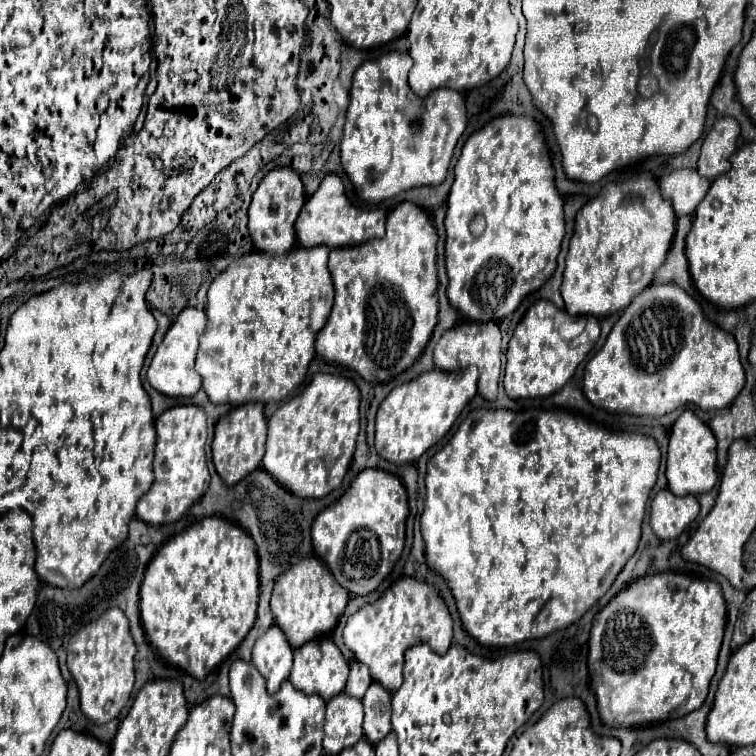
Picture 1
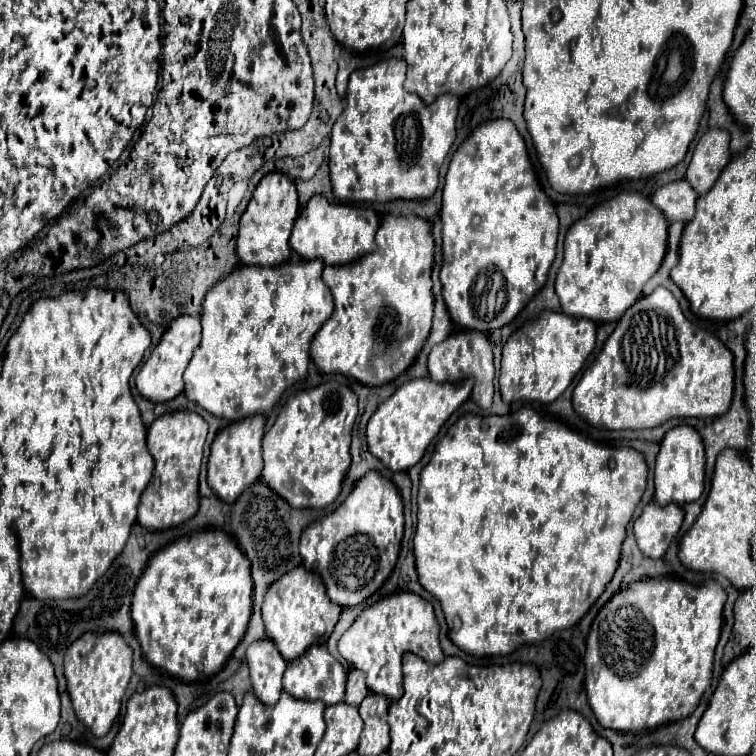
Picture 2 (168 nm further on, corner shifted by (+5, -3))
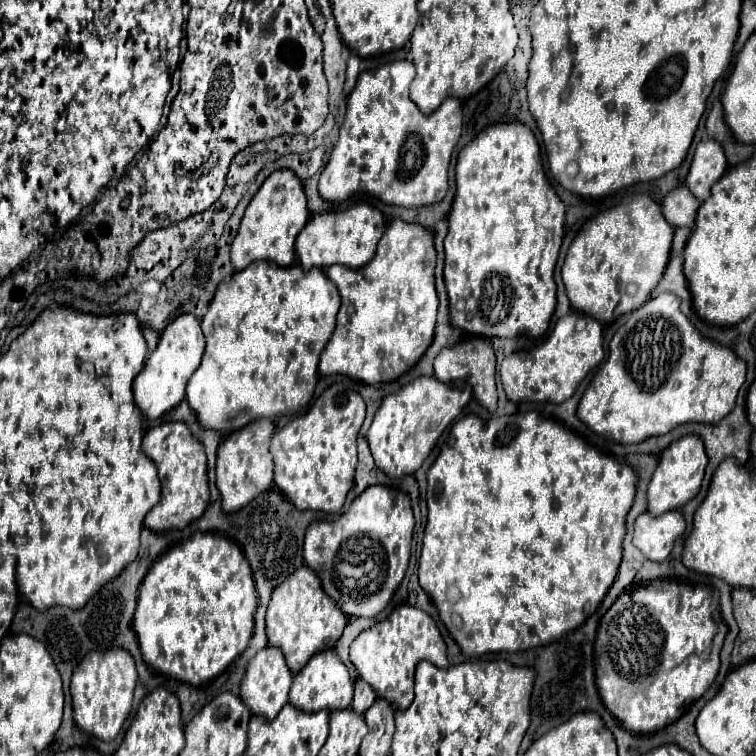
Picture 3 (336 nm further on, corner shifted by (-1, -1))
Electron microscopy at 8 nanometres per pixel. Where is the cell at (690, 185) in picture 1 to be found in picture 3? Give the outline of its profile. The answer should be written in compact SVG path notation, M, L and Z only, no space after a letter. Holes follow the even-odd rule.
M686 186L674 188L662 202L662 214L668 220L670 226L694 226L696 212L700 208L700 202L686 190Z

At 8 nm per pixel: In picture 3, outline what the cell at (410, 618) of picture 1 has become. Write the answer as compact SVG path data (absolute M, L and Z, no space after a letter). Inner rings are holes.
M402 604L384 622L364 630L350 646L350 660L358 676L368 682L380 698L386 698L396 708L406 710L414 700L414 670L422 660L434 662L438 668L448 666L446 644L436 628L436 622L420 608Z

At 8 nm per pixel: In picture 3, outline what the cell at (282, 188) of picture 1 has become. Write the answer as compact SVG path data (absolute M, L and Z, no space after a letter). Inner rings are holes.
M290 170L272 172L254 194L242 216L238 232L232 240L232 266L236 270L244 270L254 260L272 260L278 262L278 266L290 266L294 262L294 240L308 220L310 212L306 208L302 182Z

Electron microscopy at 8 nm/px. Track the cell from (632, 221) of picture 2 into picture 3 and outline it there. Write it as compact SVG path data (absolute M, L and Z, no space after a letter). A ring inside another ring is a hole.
M634 194L604 214L588 220L568 248L562 280L572 310L610 324L642 306L660 282L668 264L674 228L662 218L660 206L646 194Z

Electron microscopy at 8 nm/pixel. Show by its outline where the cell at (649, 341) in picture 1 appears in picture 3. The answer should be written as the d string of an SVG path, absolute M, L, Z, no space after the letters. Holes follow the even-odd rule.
M664 292L634 310L616 330L608 360L580 400L578 418L608 440L640 444L686 422L720 422L734 408L744 380L746 362L730 348L700 336L680 312L678 296Z

